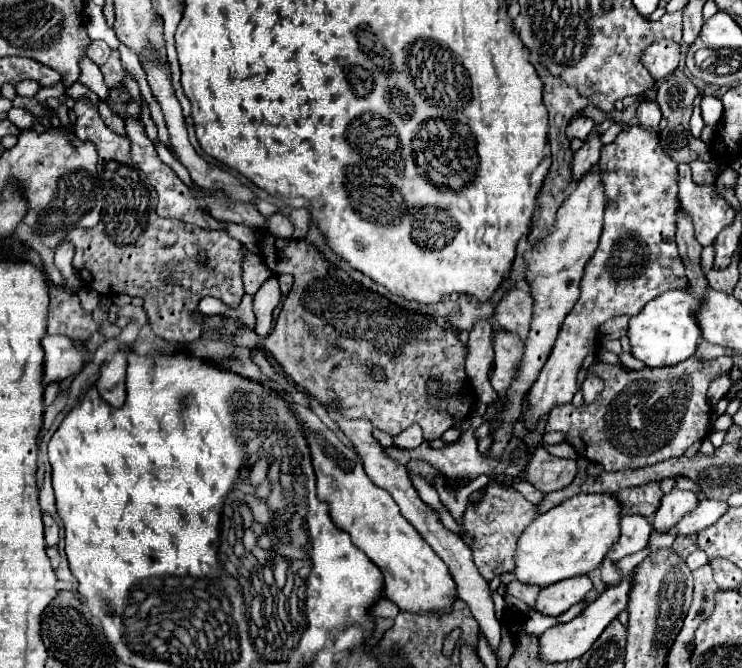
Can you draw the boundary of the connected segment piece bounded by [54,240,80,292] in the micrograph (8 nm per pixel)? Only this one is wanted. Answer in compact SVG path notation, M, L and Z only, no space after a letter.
M64 240L62 246L56 248L56 260L54 260L54 264L60 268L62 276L66 278L66 282L68 282L66 288L70 292L78 292L80 280L78 280L78 274L76 274L74 266L72 266L72 256L74 256L74 246L72 246L72 242Z

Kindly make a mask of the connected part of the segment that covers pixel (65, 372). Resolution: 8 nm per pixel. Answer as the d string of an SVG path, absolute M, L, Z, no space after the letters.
M46 334L42 338L42 348L44 348L44 372L42 372L44 386L76 376L86 364L86 354L76 350L74 342L68 336Z

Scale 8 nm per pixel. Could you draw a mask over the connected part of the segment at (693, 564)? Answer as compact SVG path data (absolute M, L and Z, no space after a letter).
M696 550L686 559L686 564L693 571L708 563L708 557L702 550Z

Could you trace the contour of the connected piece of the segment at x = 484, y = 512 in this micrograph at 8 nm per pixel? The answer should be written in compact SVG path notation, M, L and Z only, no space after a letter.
M490 482L482 502L478 502L476 506L472 506L472 504L468 506L468 510L464 514L464 524L462 524L464 542L470 546L472 560L476 564L478 572L484 576L484 580L490 582L496 576L514 570L516 542L518 542L520 534L526 530L526 526L530 526L534 522L534 518L536 518L534 506L530 502L524 502L524 498L520 496L518 490L504 488L498 482Z

